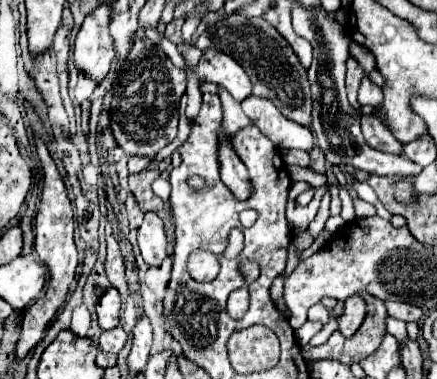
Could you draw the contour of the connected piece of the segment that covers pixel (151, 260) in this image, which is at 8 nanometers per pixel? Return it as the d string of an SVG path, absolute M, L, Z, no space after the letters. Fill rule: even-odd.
M154 212L144 214L144 222L138 228L138 246L148 266L160 266L168 256L164 224Z

